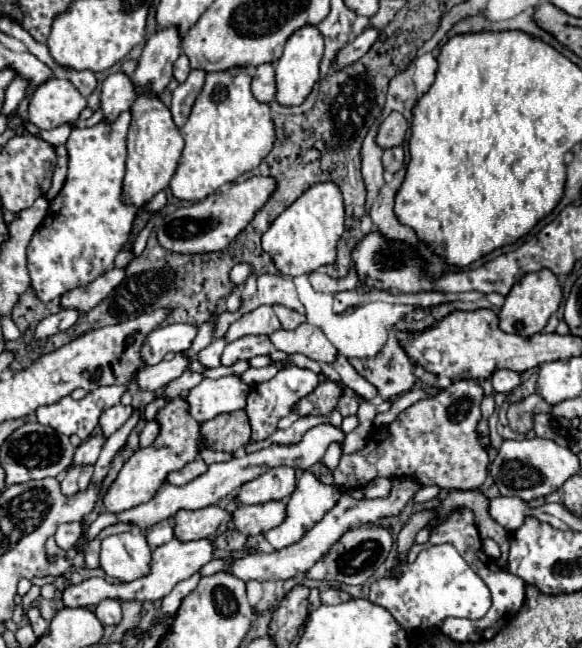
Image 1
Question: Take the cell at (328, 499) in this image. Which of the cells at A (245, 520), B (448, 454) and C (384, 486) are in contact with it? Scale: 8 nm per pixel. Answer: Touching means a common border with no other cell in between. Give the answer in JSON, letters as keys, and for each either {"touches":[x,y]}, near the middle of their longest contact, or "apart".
{"A":{"touches":[280,523]},"B":{"touches":[338,486]},"C":"apart"}

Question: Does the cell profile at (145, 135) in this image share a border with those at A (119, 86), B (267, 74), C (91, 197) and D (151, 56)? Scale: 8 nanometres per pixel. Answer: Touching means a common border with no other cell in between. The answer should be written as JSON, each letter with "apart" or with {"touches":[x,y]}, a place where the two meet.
{"A":{"touches":[133,102]},"B":"apart","C":{"touches":[125,165]},"D":{"touches":[150,90]}}

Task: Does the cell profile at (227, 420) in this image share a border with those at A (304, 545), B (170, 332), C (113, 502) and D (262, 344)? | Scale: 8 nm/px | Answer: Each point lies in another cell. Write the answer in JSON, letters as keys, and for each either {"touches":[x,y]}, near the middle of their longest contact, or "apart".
{"A":"apart","B":"apart","C":{"touches":[200,436]},"D":"apart"}

